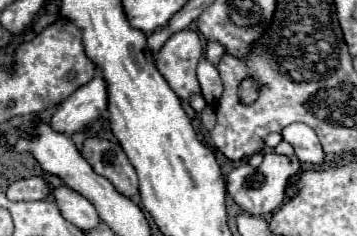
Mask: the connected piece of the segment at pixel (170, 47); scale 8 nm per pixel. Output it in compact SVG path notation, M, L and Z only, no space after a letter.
M183 29L173 33L165 45L155 53L155 63L169 87L179 95L181 101L189 101L201 93L195 77L195 67L203 55L201 39L195 31Z

